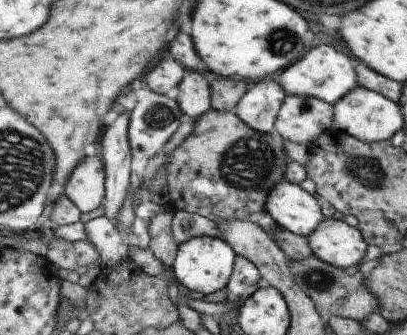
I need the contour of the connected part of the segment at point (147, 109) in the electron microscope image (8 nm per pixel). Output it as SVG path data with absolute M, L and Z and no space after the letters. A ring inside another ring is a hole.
M142 89L136 93L136 100L138 102L131 111L129 141L133 157L150 159L161 153L162 147L166 147L166 143L172 139L172 135L180 129L186 115L172 95L160 94L152 89Z

